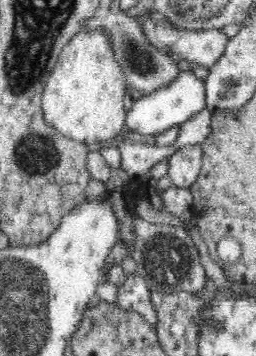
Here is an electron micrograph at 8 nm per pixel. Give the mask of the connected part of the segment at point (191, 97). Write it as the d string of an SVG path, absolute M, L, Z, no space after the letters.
M191 68L189 71L179 71L176 76L171 83L135 100L132 108L126 112L126 131L152 136L170 127L180 126L206 108L206 83L203 83L203 79L199 79Z

